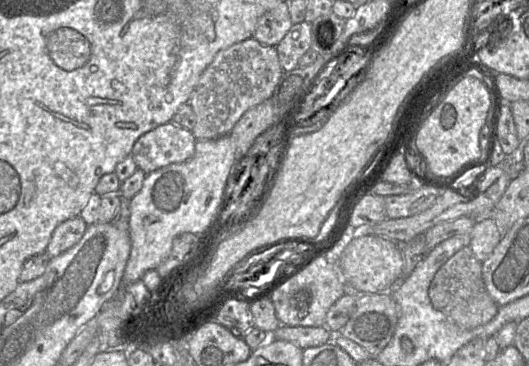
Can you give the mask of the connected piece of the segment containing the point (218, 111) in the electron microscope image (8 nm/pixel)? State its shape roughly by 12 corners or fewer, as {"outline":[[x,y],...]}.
{"outline":[[254,38],[219,51],[187,103],[196,140],[229,135],[283,69]]}

